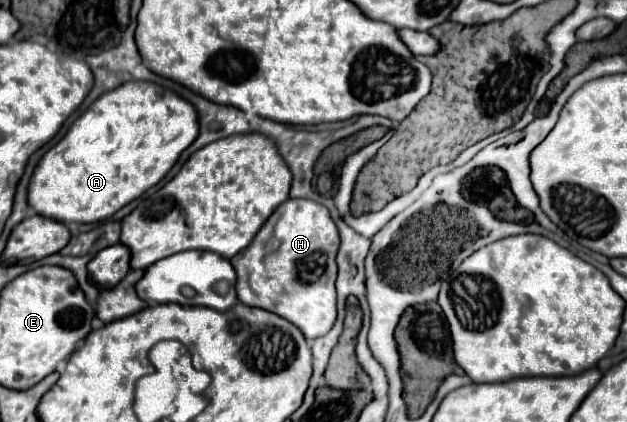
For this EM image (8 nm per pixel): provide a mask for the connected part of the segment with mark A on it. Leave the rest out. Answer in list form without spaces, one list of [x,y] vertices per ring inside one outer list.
[[[128,81],[100,95],[88,111],[74,121],[62,141],[40,159],[28,189],[30,207],[34,213],[60,223],[94,223],[112,217],[118,209],[162,181],[180,153],[192,145],[200,133],[200,119],[196,113],[192,103],[150,81]]]

